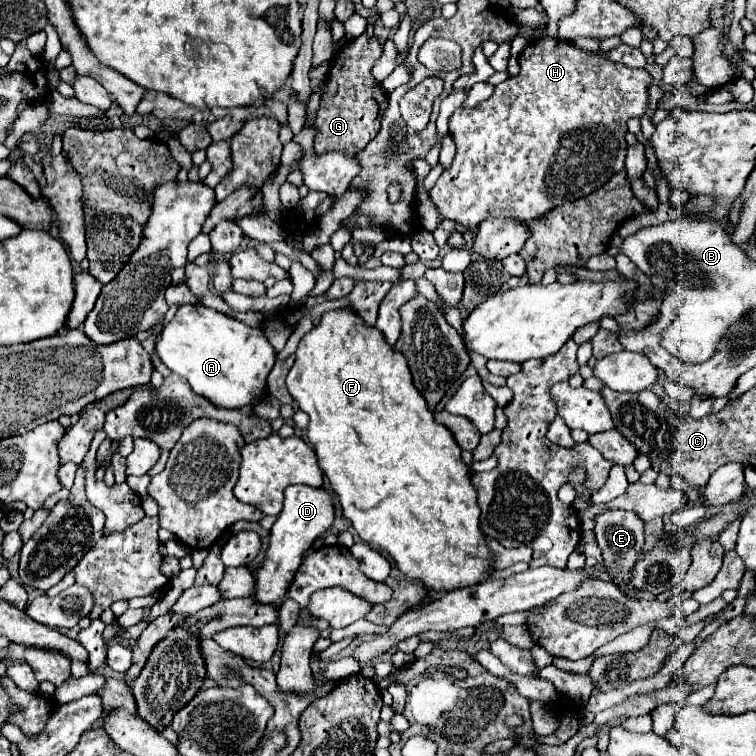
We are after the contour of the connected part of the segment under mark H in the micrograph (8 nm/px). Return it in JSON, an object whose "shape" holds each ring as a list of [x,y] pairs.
{"shape":[[[538,39],[528,43],[528,47],[520,53],[520,73],[500,85],[496,85],[496,91],[490,99],[478,103],[472,109],[460,107],[458,111],[452,113],[450,117],[450,135],[454,137],[456,143],[456,157],[454,163],[442,173],[442,177],[436,181],[436,185],[430,191],[432,201],[436,203],[440,215],[444,219],[454,219],[456,223],[470,227],[470,225],[480,225],[488,217],[514,217],[514,219],[538,219],[546,211],[556,209],[558,205],[574,199],[582,199],[596,189],[600,189],[612,175],[624,169],[624,159],[626,159],[626,149],[628,143],[624,135],[628,133],[626,121],[632,117],[642,117],[648,107],[648,89],[652,85],[652,75],[646,69],[632,69],[622,63],[614,63],[606,57],[606,53],[590,53],[586,49],[580,49],[568,41],[558,41],[558,39]]]}

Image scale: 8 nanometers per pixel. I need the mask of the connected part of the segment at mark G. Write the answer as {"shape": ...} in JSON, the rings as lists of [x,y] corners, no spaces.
{"shape":[[[362,33],[360,37],[352,39],[346,51],[338,51],[334,55],[326,79],[326,91],[320,99],[320,109],[316,117],[316,153],[340,151],[346,157],[354,157],[360,149],[366,147],[370,139],[376,137],[376,121],[382,119],[388,105],[388,95],[382,83],[376,81],[372,75],[372,67],[380,55],[382,45],[378,37],[368,37],[368,33]]]}

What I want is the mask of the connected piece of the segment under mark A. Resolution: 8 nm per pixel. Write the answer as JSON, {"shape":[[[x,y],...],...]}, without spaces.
{"shape":[[[182,305],[176,317],[164,325],[156,351],[168,369],[190,383],[194,393],[222,409],[250,405],[252,399],[266,393],[268,375],[278,357],[260,327],[248,327],[204,305]]]}

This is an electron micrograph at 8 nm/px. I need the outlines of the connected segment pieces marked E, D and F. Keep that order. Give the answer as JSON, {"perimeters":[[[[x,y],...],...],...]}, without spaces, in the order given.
{"perimeters":[[[[606,509],[594,517],[594,533],[610,575],[628,581],[644,547],[644,523],[632,511]]],[[[290,485],[284,491],[284,509],[278,515],[278,521],[270,529],[268,551],[258,571],[258,581],[254,589],[254,599],[258,603],[280,603],[286,597],[290,581],[302,563],[302,555],[312,547],[314,539],[328,531],[334,521],[334,501],[328,489],[324,487],[306,487]]],[[[342,307],[342,311],[328,311],[326,315],[322,315],[320,323],[314,325],[312,331],[308,331],[300,339],[298,349],[296,349],[296,363],[292,365],[292,369],[286,377],[290,395],[294,397],[298,407],[304,413],[308,413],[308,417],[310,417],[308,441],[314,447],[318,465],[320,465],[324,477],[330,481],[332,491],[338,493],[344,517],[352,521],[358,535],[364,541],[368,541],[370,547],[386,551],[396,561],[398,571],[402,575],[406,575],[408,581],[422,583],[426,589],[434,589],[434,591],[454,591],[454,589],[470,587],[474,583],[488,581],[490,575],[494,573],[494,553],[490,551],[486,535],[480,529],[480,507],[478,507],[478,499],[476,499],[476,487],[470,485],[472,473],[470,473],[470,467],[460,457],[462,449],[458,447],[458,443],[454,443],[454,435],[450,435],[450,431],[446,431],[446,427],[442,427],[440,423],[434,423],[434,413],[428,409],[428,403],[426,403],[426,399],[422,399],[422,393],[414,387],[406,357],[400,351],[394,351],[394,347],[390,347],[386,343],[382,331],[378,331],[376,327],[364,327],[364,325],[366,323],[362,323],[362,319],[358,319],[358,315],[354,315],[354,311],[350,311],[350,307]]]]}

